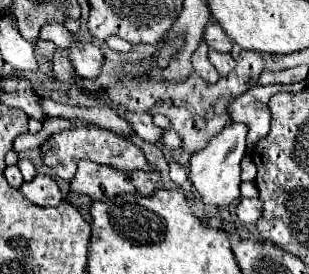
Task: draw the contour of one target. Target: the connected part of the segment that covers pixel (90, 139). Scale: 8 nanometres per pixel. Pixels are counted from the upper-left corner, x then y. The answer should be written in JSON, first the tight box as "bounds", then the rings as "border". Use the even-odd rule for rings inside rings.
{"bounds":[41,126,151,182],"border":[[[81,126],[81,128],[73,128],[73,130],[63,130],[55,136],[49,138],[49,142],[45,142],[41,146],[43,150],[43,162],[53,168],[57,172],[59,178],[71,182],[73,174],[77,172],[77,164],[79,160],[93,160],[97,164],[107,164],[107,166],[117,166],[125,172],[133,172],[133,170],[149,170],[151,166],[147,164],[143,152],[127,138],[99,128],[99,126]]]}

